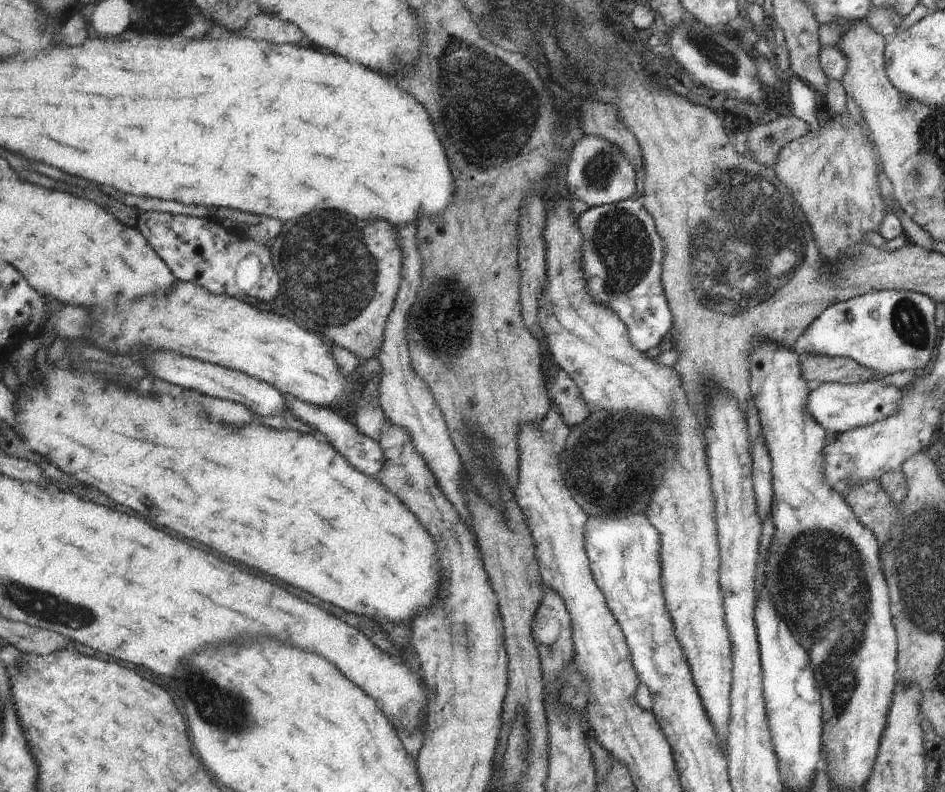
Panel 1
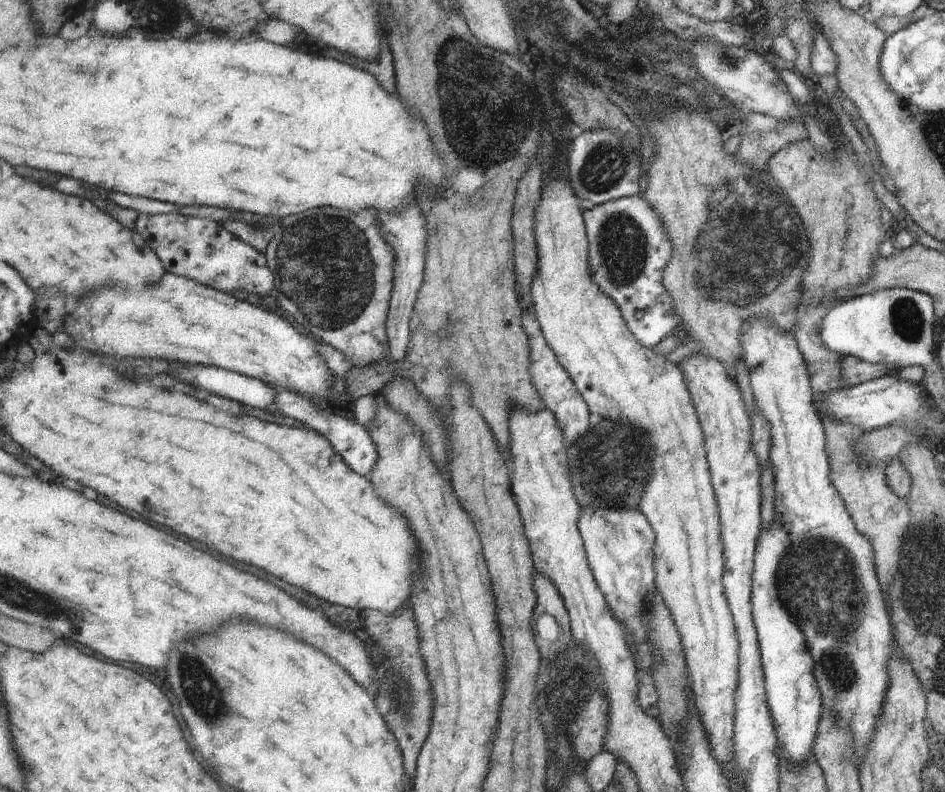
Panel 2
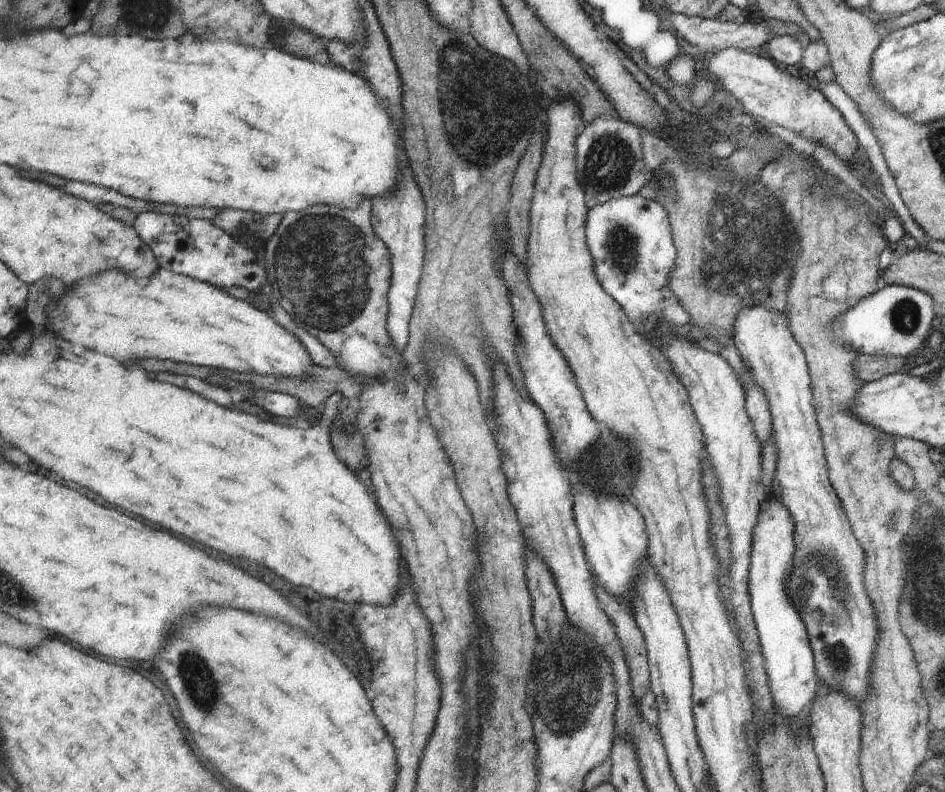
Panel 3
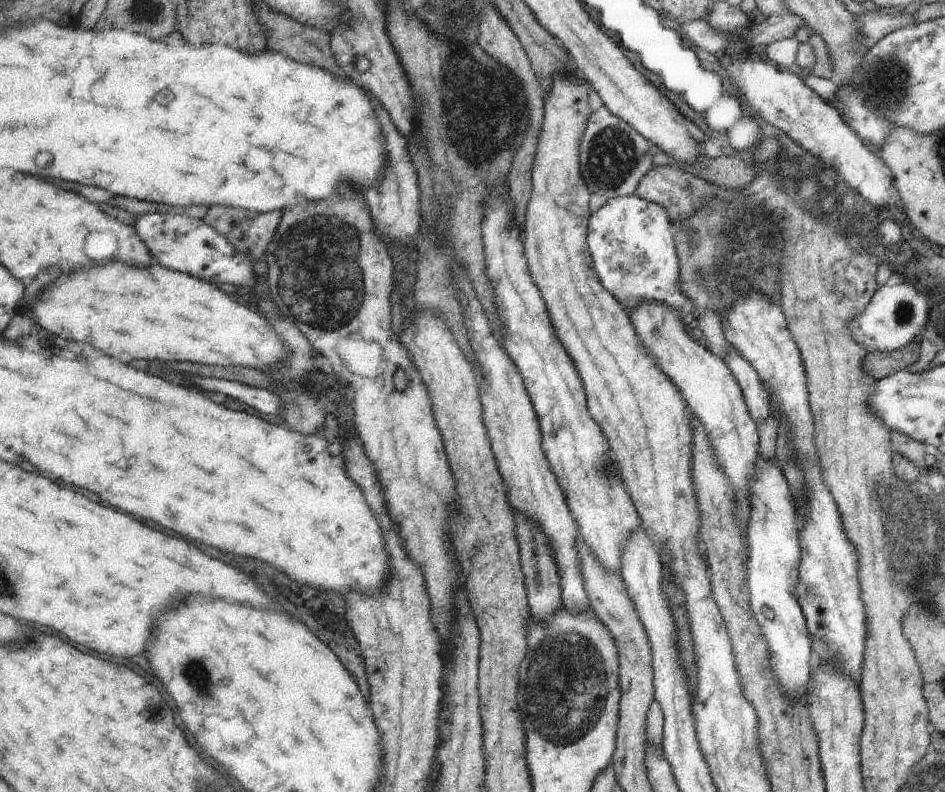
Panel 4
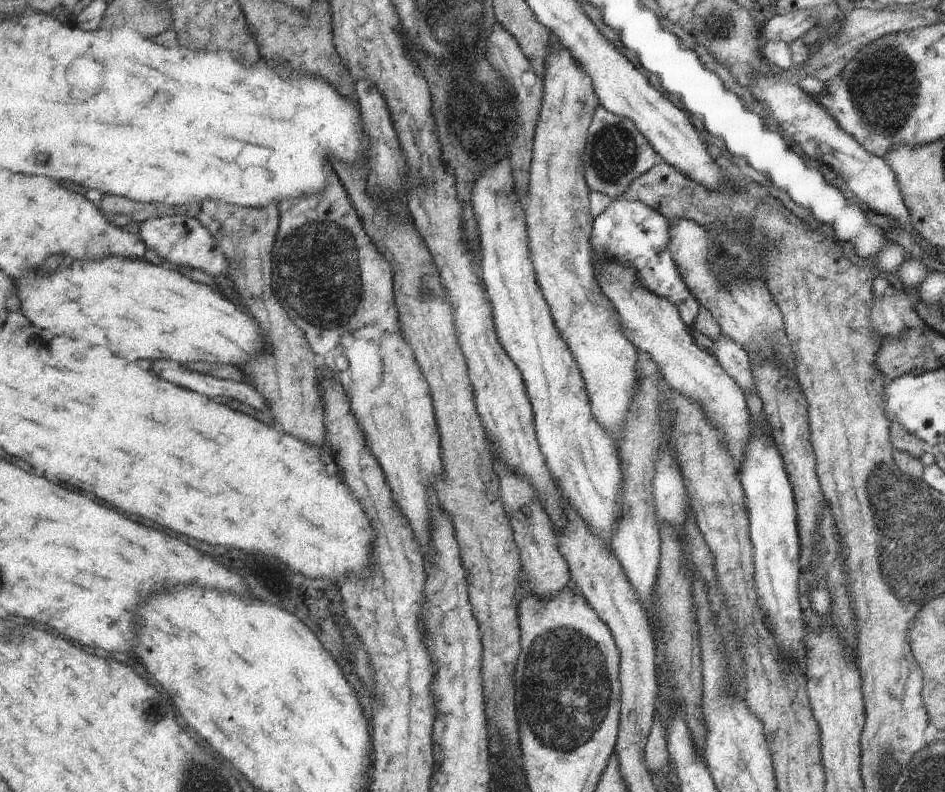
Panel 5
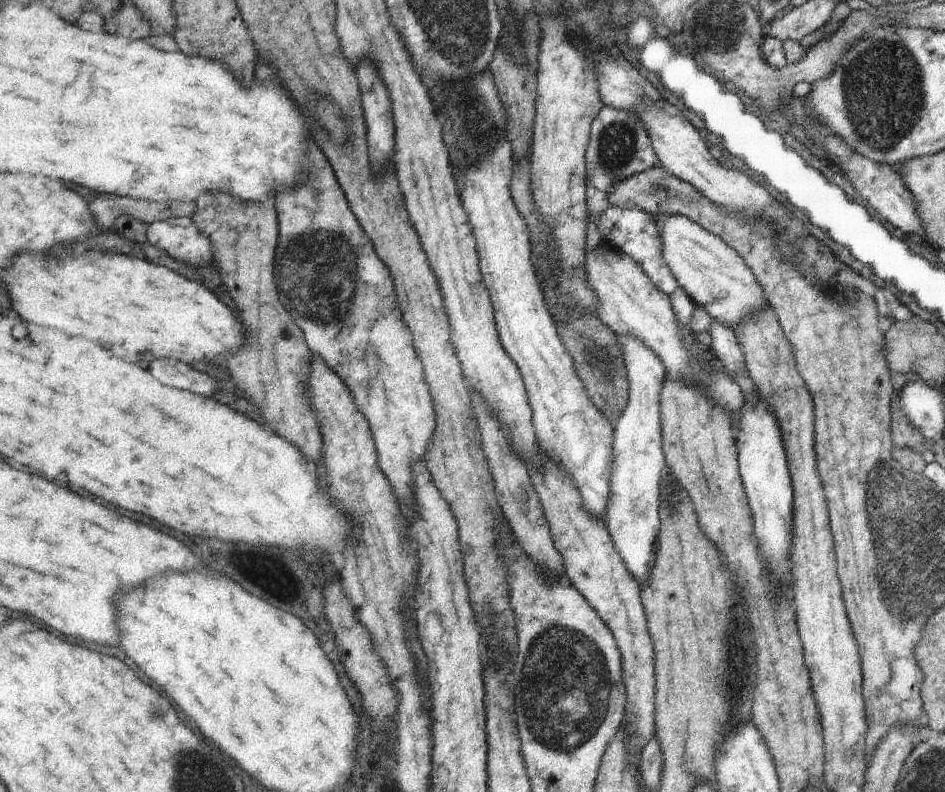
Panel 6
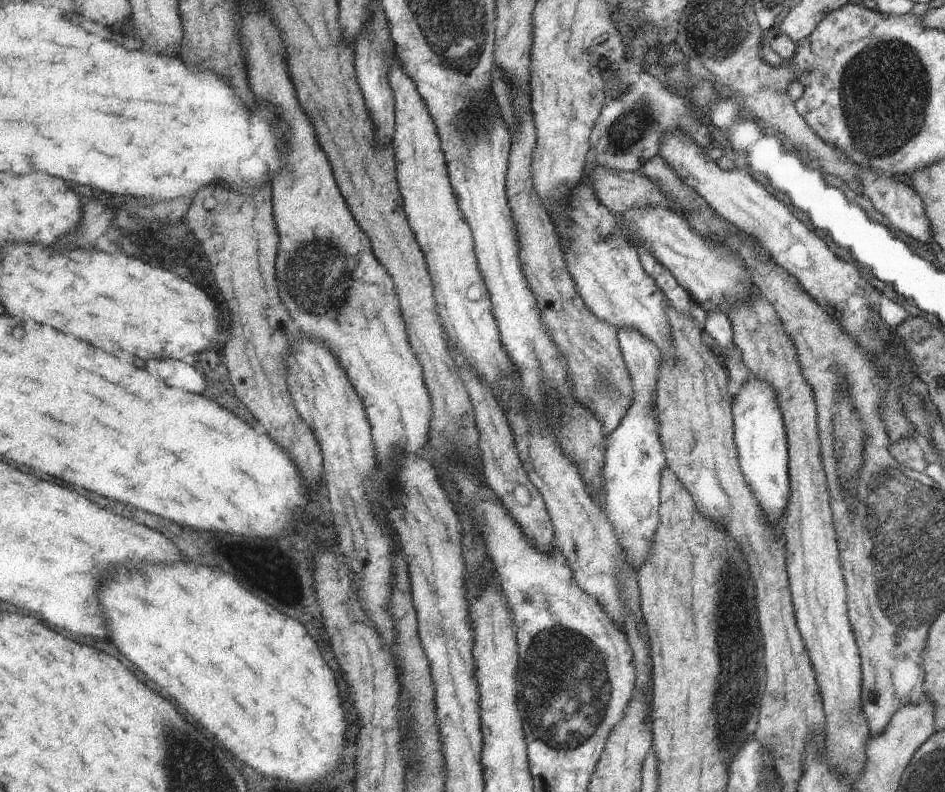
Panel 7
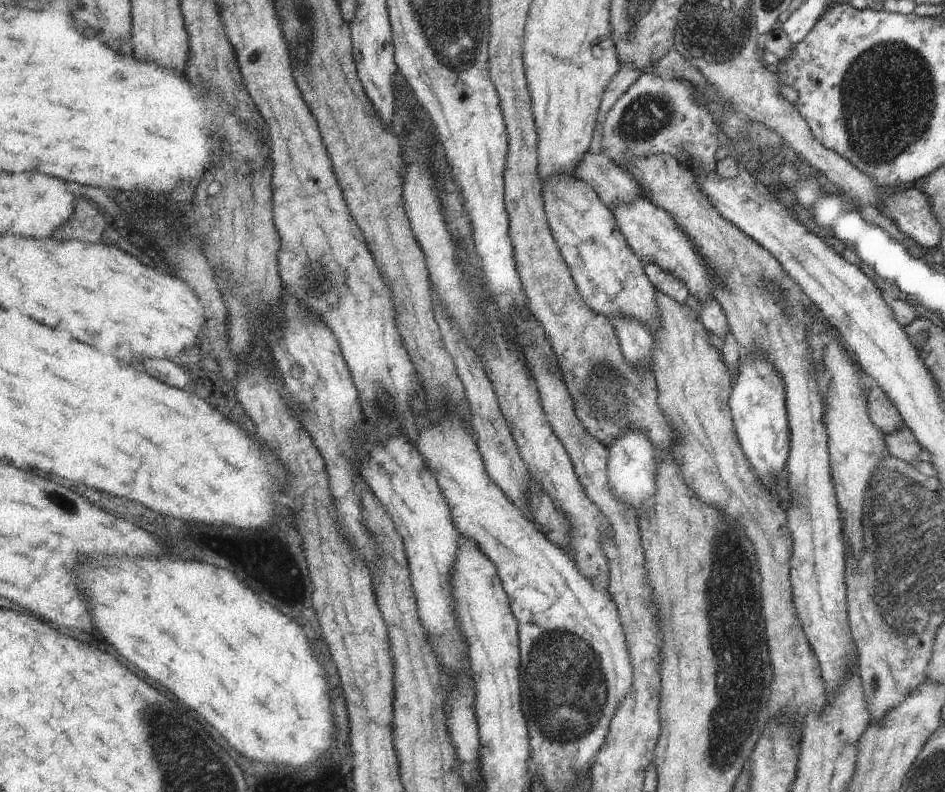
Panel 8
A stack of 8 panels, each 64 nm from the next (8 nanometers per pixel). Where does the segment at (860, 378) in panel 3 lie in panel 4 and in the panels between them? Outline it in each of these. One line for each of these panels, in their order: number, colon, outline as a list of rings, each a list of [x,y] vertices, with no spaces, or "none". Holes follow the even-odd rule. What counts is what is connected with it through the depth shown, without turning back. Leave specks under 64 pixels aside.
4: [[[917,338],[913,344],[909,344],[909,348],[903,348],[899,352],[873,352],[873,354],[865,354],[863,370],[873,380],[887,378],[887,376],[891,376],[895,372],[905,372],[919,358],[919,344],[921,342]]]

